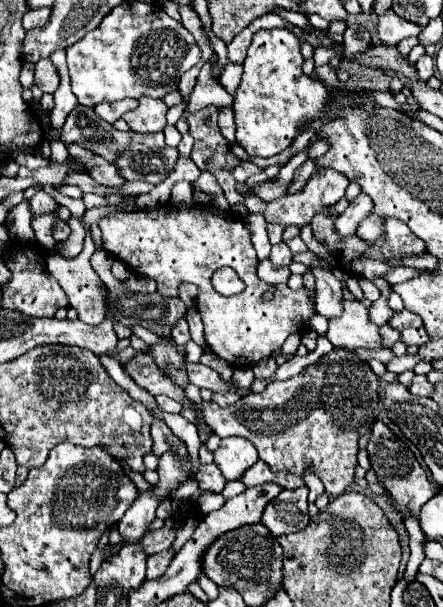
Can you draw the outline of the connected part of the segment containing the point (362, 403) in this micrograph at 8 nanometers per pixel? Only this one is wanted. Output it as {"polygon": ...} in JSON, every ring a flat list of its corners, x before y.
{"polygon":[[333,349,323,355,317,365,309,365,299,375,285,381,273,381,265,391,251,393,229,407,219,407,213,401,203,401,199,407,155,365,151,355,137,353,123,363,123,371,153,397,167,395,185,409,195,411,195,415,201,415,221,439,231,435,249,439,259,451,259,459,271,465,271,469,291,471,295,475,303,475,303,471,311,469,321,477,325,491,333,497,345,493,353,483,357,439,373,427,379,413,377,375,359,355,345,349]]}

